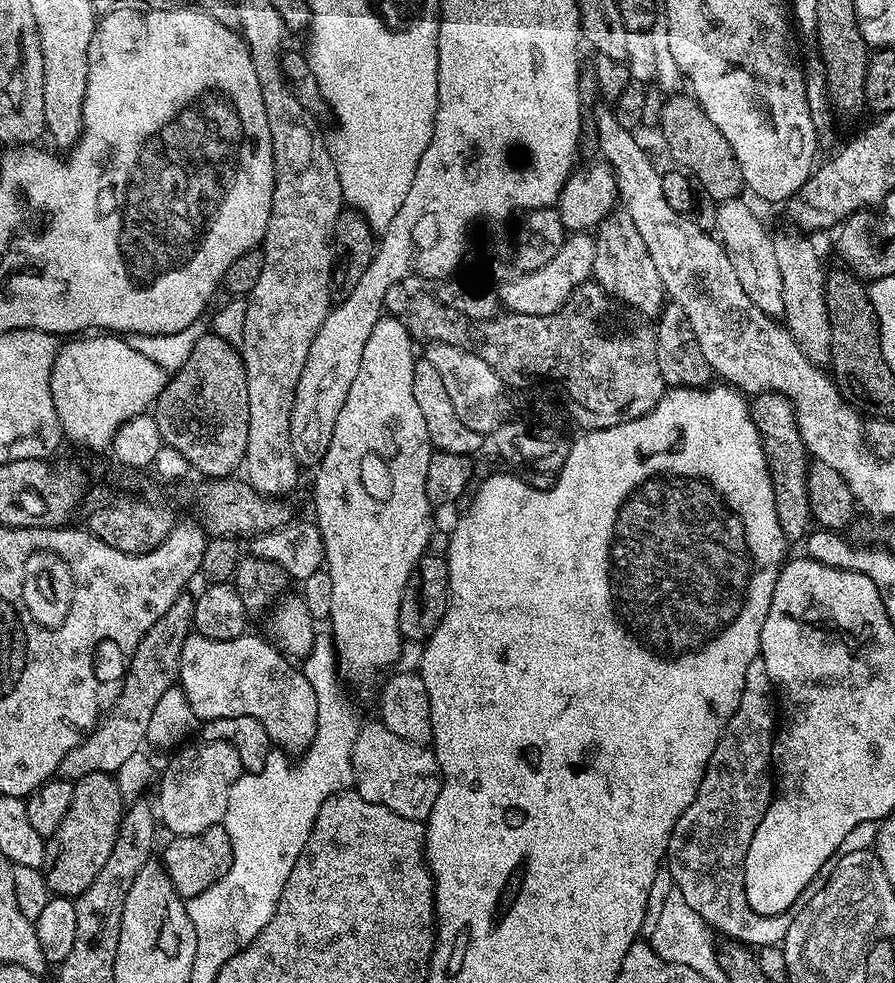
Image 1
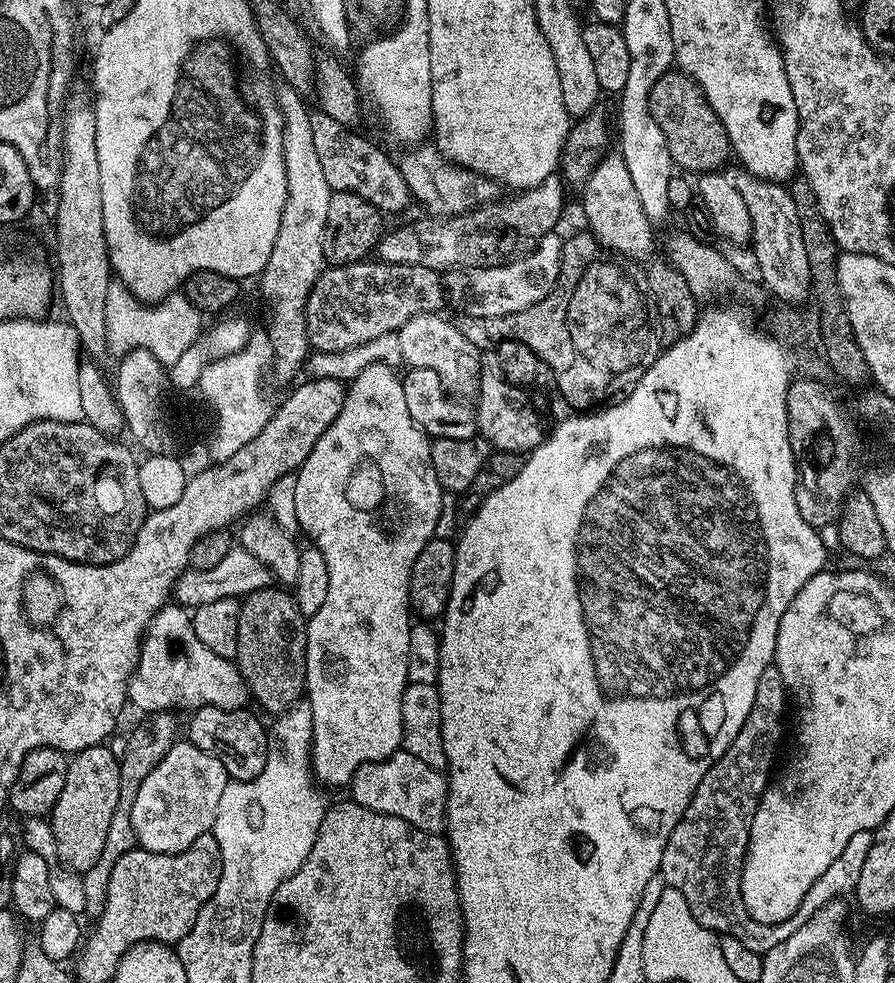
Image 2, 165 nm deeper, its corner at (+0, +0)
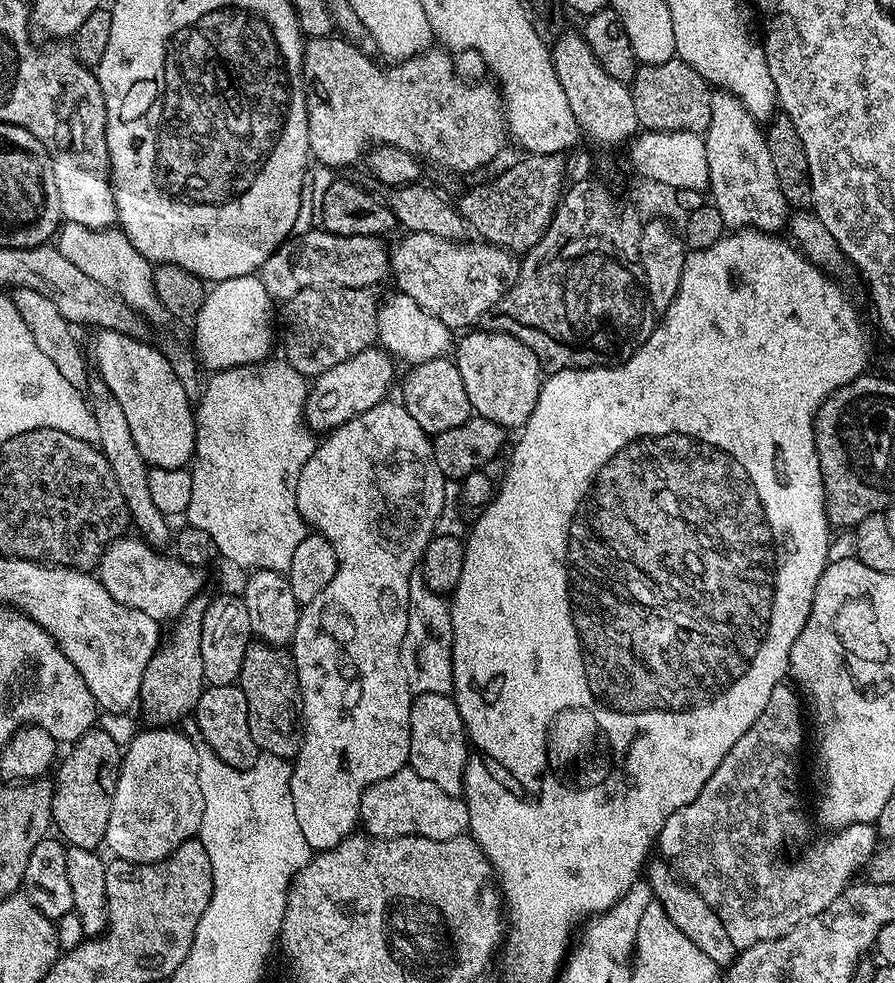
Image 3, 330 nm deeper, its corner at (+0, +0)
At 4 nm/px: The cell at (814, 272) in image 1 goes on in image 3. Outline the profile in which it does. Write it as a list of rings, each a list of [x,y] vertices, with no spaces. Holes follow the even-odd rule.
[[[716,90],[710,98],[708,129],[702,135],[710,166],[707,191],[718,214],[722,214],[725,229],[755,228],[769,234],[779,233],[779,228],[789,223],[790,205],[778,186],[778,174],[774,174],[765,129],[733,92]]]

